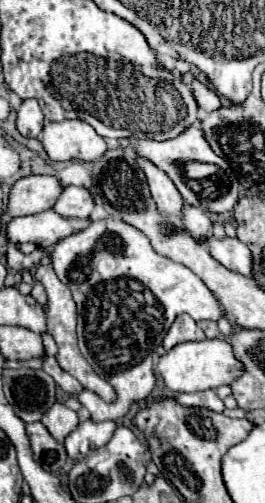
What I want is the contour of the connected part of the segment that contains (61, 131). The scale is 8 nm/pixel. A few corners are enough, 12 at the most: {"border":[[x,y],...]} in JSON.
{"border":[[80,119],[44,125],[52,161],[92,163],[104,139]]}

